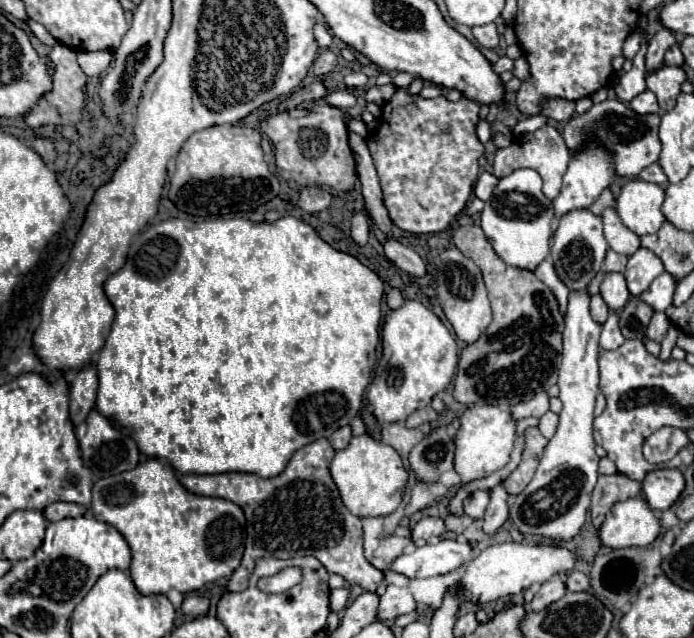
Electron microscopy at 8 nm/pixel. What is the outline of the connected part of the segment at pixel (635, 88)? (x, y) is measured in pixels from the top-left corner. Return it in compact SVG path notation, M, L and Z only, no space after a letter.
M642 31L640 51L638 51L636 57L632 59L632 61L634 61L634 67L632 67L628 73L624 73L624 75L620 77L620 83L618 83L618 87L614 89L616 95L618 95L618 99L624 101L624 103L632 101L636 95L640 95L642 91L646 91L644 55L646 55L646 49L648 49L648 41L644 32L645 31Z

